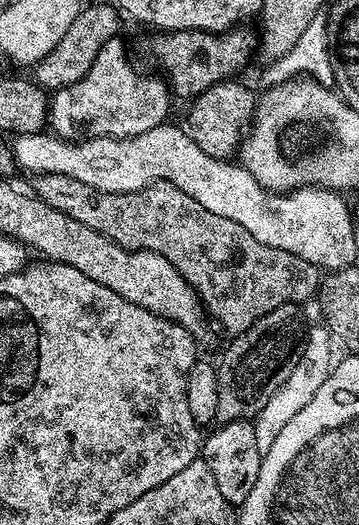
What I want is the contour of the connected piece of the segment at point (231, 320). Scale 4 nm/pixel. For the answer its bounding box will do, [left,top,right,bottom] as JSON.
[34,175,321,337]

